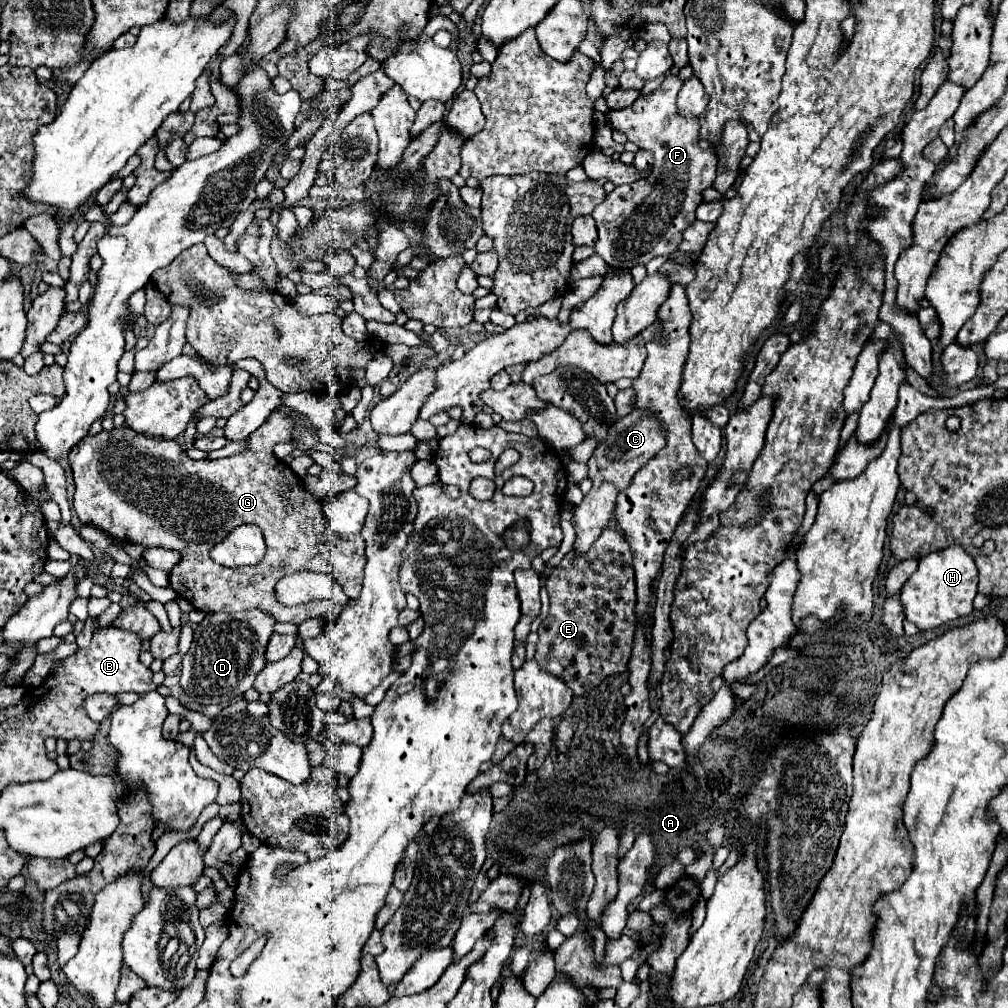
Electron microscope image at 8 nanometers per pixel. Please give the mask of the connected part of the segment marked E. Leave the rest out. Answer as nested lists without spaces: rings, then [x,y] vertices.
[[[604,529],[602,535],[590,547],[590,551],[586,551],[586,555],[578,555],[578,559],[564,557],[562,565],[554,569],[548,577],[546,591],[550,595],[550,611],[538,629],[538,665],[548,673],[558,675],[574,691],[574,695],[586,695],[608,677],[624,673],[632,651],[632,637],[636,631],[634,567],[632,553],[624,535],[614,529]]]

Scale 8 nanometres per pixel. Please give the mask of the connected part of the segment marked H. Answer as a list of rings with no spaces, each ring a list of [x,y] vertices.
[[[958,545],[946,547],[942,551],[928,553],[920,559],[916,573],[904,583],[900,591],[900,601],[906,611],[906,619],[918,629],[930,631],[948,621],[966,617],[972,613],[972,601],[978,593],[978,569],[974,559]]]

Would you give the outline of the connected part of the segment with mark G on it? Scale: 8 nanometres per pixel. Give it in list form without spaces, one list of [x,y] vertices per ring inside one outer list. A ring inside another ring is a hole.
[[[272,411],[266,419],[266,423],[262,423],[260,429],[256,429],[252,435],[250,435],[250,441],[248,441],[248,447],[246,451],[242,453],[236,453],[232,457],[224,457],[224,459],[216,459],[216,461],[208,461],[208,459],[202,459],[202,461],[194,461],[190,459],[184,449],[176,443],[176,441],[168,441],[168,439],[158,439],[158,437],[148,437],[148,435],[138,435],[134,433],[130,427],[114,427],[112,431],[100,431],[98,435],[86,435],[86,439],[82,439],[82,443],[78,443],[78,447],[74,447],[74,451],[70,451],[68,455],[68,461],[72,465],[72,473],[74,473],[74,481],[76,481],[76,493],[74,493],[74,509],[76,509],[76,515],[78,519],[84,523],[84,525],[94,525],[98,529],[102,529],[104,533],[108,533],[112,539],[118,539],[118,541],[128,541],[128,543],[140,543],[140,545],[156,545],[156,547],[164,547],[164,549],[176,549],[182,559],[176,563],[176,567],[170,571],[170,587],[180,595],[184,597],[186,601],[192,603],[194,609],[198,611],[204,611],[204,613],[214,613],[214,611],[224,611],[224,613],[236,613],[236,611],[242,611],[242,609],[262,609],[262,611],[268,611],[276,621],[280,623],[304,623],[306,619],[312,619],[312,617],[322,617],[326,615],[330,609],[332,609],[332,603],[330,601],[312,601],[312,603],[306,603],[306,605],[298,605],[298,607],[286,607],[286,605],[280,605],[276,595],[274,595],[274,585],[288,573],[296,573],[296,571],[318,571],[318,573],[326,573],[330,575],[346,593],[348,599],[356,599],[360,595],[360,587],[362,587],[362,575],[364,575],[364,565],[366,565],[366,555],[364,555],[364,539],[360,535],[334,535],[330,531],[330,527],[326,527],[326,515],[322,515],[322,501],[320,499],[314,499],[314,495],[308,495],[308,491],[302,487],[302,481],[300,477],[284,463],[280,461],[276,455],[274,455],[274,445],[276,443],[282,443],[282,441],[292,441],[292,431],[294,431],[294,419],[284,413],[284,411]],[[242,524],[255,524],[262,529],[264,533],[264,541],[266,541],[266,555],[262,557],[260,563],[256,565],[246,565],[246,567],[222,567],[222,565],[216,565],[212,559],[210,559],[210,549],[214,547],[214,544],[223,540],[226,535],[229,534],[234,528]]]

